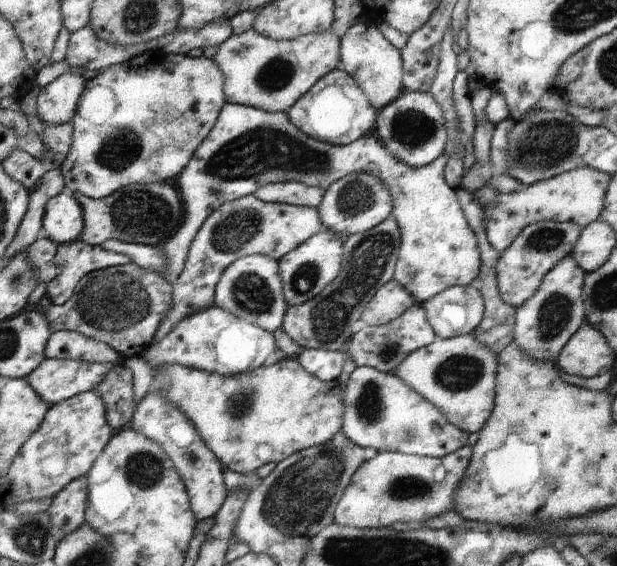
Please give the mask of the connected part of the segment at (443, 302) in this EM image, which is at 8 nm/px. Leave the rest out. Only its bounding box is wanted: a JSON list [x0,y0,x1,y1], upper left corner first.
[422,284,485,339]

